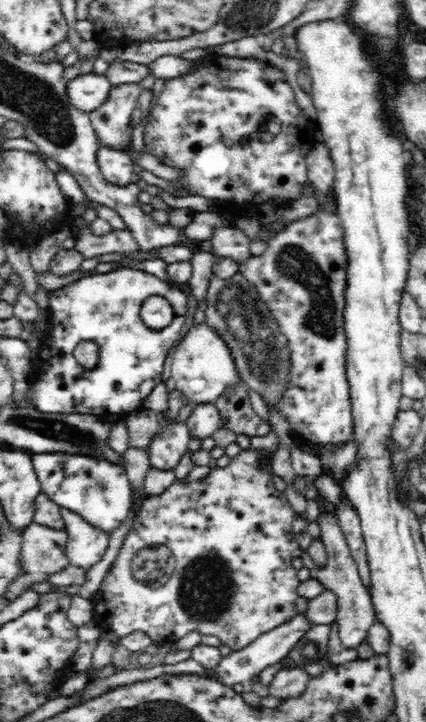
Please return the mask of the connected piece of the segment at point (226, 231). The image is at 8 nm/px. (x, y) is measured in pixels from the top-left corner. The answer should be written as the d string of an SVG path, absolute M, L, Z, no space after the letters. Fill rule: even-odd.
M216 227L211 240L213 241L212 250L217 256L230 258L240 265L252 257L252 253L250 253L252 241L237 227Z

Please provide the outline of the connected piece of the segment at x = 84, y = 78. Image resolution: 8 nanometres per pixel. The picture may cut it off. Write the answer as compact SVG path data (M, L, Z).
M82 74L70 80L68 96L70 102L82 112L92 112L98 108L110 94L111 83L100 74Z

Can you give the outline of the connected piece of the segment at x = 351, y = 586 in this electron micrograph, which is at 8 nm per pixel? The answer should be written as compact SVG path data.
M322 512L318 516L317 524L322 531L321 540L326 547L328 562L324 568L312 569L312 559L307 553L301 554L301 558L305 567L310 572L310 577L318 579L325 589L332 591L337 596L337 613L336 624L338 624L338 633L341 643L346 649L356 651L357 646L360 646L364 640L367 640L368 630L375 624L377 617L375 616L375 608L371 601L369 587L362 583L358 567L353 560L350 548L344 533L339 526L335 512Z

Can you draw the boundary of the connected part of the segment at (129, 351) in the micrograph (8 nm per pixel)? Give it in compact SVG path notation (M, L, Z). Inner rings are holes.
M120 266L118 270L84 276L71 283L64 288L52 290L48 298L50 324L35 358L33 373L24 399L31 400L33 406L47 413L93 414L104 421L122 418L130 411L141 407L141 403L152 389L161 382L164 359L186 322L188 294L182 292L182 288L178 288L178 284L174 282L162 282L160 278L144 270L132 270ZM150 296L162 296L172 305L173 319L166 328L159 331L150 329L140 317L142 304ZM81 340L94 340L98 345L98 363L91 369L80 365L72 353Z

